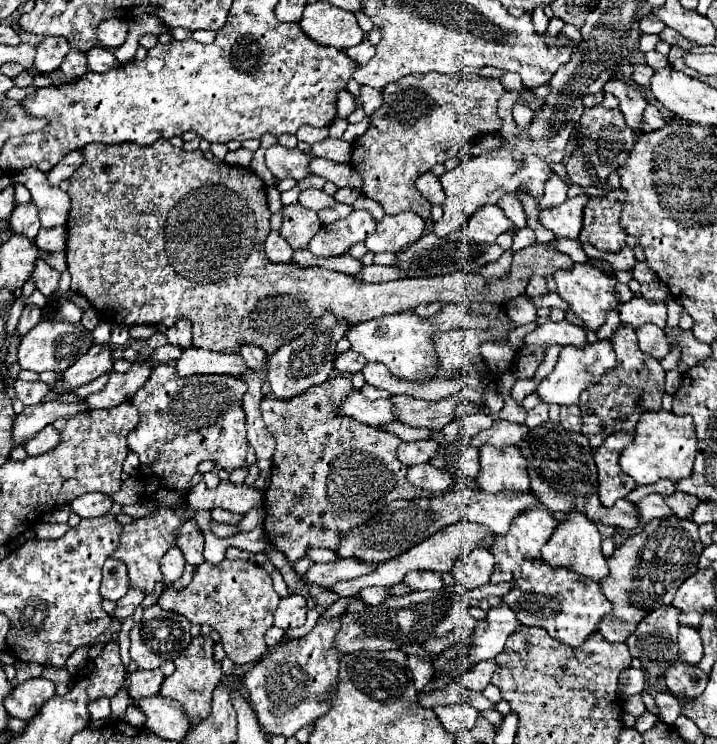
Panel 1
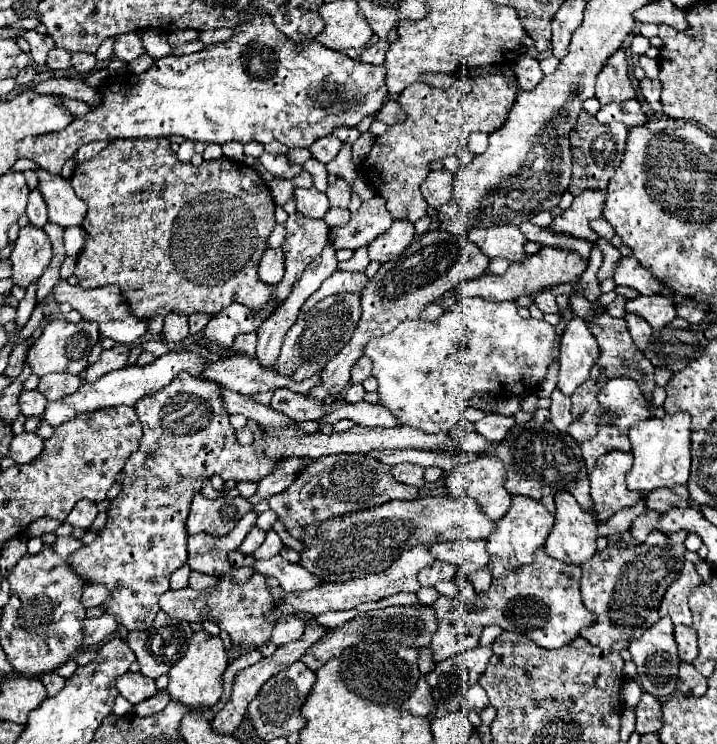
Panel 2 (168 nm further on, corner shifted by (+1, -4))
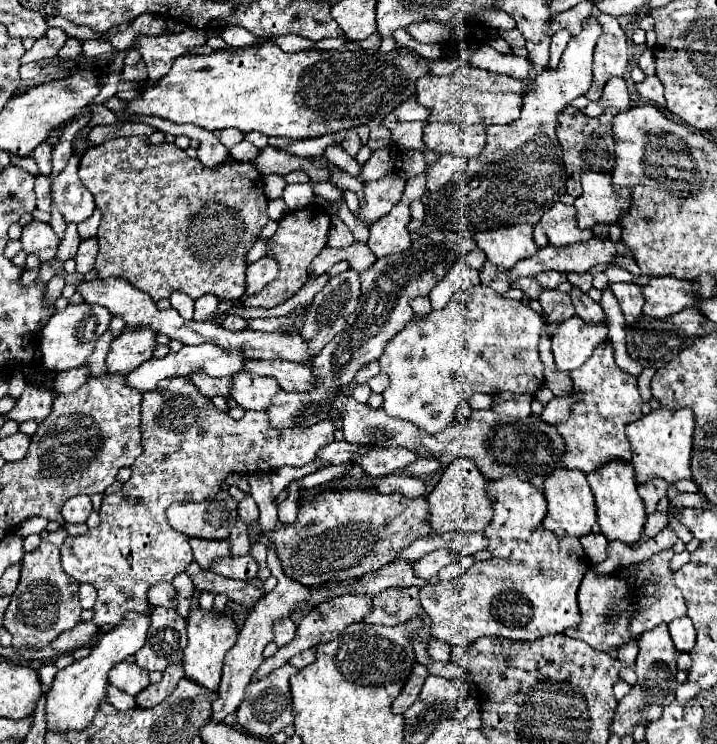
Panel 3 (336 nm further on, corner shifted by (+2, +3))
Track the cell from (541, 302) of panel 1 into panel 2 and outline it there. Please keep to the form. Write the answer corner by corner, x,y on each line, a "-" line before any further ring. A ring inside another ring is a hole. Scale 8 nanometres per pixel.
574,318
560,340
560,374
558,388
572,396
574,388
586,382
594,360
598,358
596,338
590,334
590,328
582,318

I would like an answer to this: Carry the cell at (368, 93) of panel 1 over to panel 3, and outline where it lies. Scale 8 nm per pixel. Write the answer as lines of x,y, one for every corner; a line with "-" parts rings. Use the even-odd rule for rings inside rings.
409,99
409,101
403,101
395,111
393,115
399,119
399,121
425,121
429,117
429,111
425,107
421,107
415,99

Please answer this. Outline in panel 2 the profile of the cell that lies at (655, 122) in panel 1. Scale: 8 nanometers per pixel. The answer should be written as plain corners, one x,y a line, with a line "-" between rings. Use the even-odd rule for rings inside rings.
626,100
626,102
610,102
606,106
602,106
596,114
596,120
600,122
610,122
610,120
618,120
618,122
624,122
626,126
640,126
642,122
648,120
648,116
642,112
640,108
640,102
638,100

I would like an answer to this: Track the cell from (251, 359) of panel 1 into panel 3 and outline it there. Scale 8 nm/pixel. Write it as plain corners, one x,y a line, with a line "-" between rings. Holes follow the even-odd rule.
227,315
221,325
225,329
229,329
229,331
241,331
241,329
247,329
249,327
249,321
243,319
243,317
237,317
237,315

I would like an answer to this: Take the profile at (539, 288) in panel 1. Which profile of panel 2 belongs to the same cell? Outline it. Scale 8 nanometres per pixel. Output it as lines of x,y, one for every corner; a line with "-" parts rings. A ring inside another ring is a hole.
548,290
540,292
540,296
534,300
534,304
536,304
544,314
560,314
560,312
558,312
558,304
556,304
554,294
548,292

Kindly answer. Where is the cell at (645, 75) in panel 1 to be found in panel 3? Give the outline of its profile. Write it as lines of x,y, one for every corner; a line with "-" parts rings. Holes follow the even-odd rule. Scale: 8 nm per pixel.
645,77
645,81
637,83
637,93
643,97
643,99
649,99
653,101
655,105
663,105
665,107
665,97
663,97
663,85
657,77

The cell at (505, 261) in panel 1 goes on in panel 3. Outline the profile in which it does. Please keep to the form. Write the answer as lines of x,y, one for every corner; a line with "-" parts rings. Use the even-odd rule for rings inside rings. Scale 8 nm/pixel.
473,249
471,253
467,253
467,255
465,255
465,261
467,261
467,265
469,265
469,267
473,267
473,269
477,269
477,271
479,271
479,269
485,265
487,257
485,257
479,249

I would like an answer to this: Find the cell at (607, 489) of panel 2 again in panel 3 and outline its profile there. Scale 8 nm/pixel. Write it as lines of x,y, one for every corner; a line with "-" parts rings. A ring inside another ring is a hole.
609,461
587,475
587,481
595,495
597,505
597,523
601,525
601,533
609,541
623,541
623,543
637,543
641,537
641,529
645,525
647,513
645,505
637,493
637,483
633,479
633,467
625,461

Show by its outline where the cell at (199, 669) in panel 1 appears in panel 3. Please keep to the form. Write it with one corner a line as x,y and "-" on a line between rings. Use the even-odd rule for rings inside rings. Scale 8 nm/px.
197,609
197,611
191,611
187,617
187,637
189,637
189,643
183,653
185,677
209,691
217,691
217,685
221,683
223,657
237,639
237,625
233,623
231,617
219,617
213,611

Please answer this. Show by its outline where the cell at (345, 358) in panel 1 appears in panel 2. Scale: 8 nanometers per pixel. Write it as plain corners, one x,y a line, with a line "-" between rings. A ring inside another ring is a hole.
362,356
358,360
358,364
354,364
354,376
352,376
352,384
362,384
366,378
372,376
372,360
368,356

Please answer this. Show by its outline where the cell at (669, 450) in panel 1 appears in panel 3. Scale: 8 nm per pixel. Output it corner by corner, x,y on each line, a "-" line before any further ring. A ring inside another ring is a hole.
689,407
679,411
653,409
649,415
627,425
627,437
631,443
631,465
635,469
635,481
647,483
651,479
665,479
675,483
679,479
691,477
691,447
693,447
693,423
695,415

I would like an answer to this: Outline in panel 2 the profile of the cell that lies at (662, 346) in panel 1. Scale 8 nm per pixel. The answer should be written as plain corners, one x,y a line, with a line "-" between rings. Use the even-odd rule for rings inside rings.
624,312
624,320
626,320
626,326
628,326
628,332
634,340
634,344
644,350
648,346
648,338
652,334
652,328
650,324
646,324
646,320
638,314
632,314
632,312

